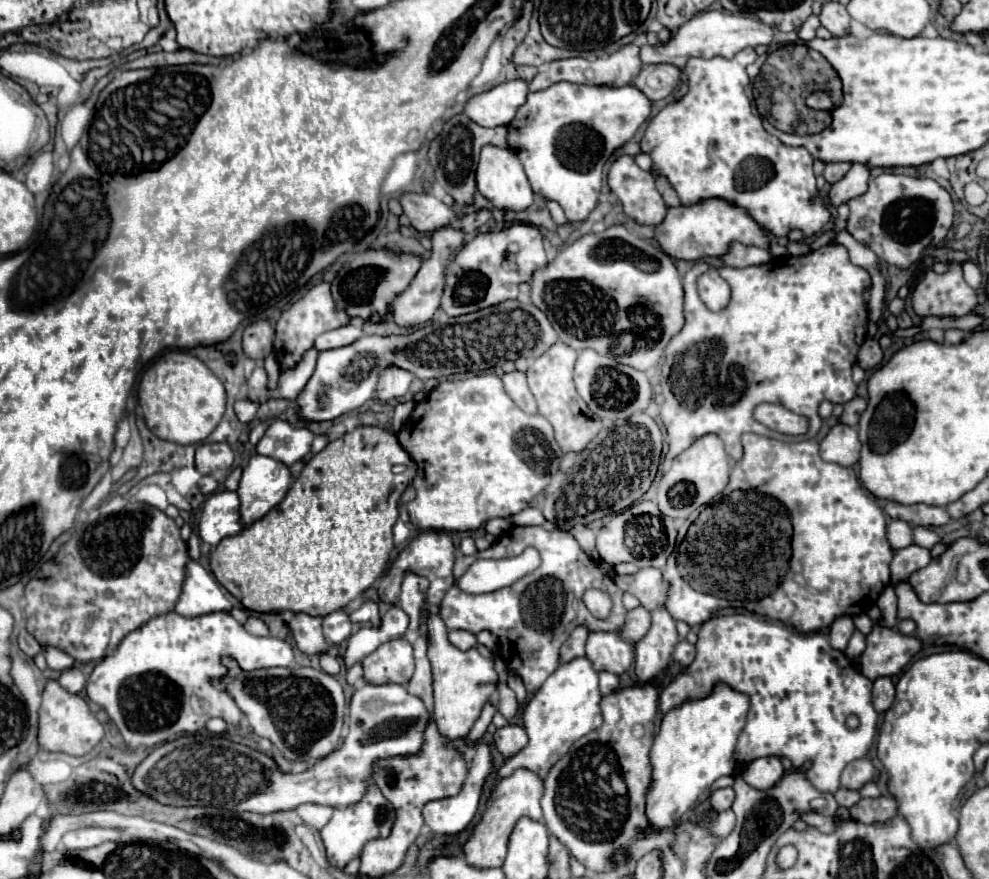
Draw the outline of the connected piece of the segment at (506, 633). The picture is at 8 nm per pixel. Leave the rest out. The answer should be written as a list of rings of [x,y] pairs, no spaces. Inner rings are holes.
[[[514,525],[486,551],[478,551],[470,557],[460,555],[454,565],[454,577],[460,577],[474,559],[516,557],[528,545],[536,547],[542,557],[542,563],[534,573],[524,575],[510,587],[484,595],[470,595],[460,591],[458,587],[452,587],[438,607],[440,617],[448,629],[466,629],[470,633],[490,631],[492,635],[496,635],[502,657],[506,659],[508,667],[524,681],[528,693],[536,693],[542,683],[558,669],[558,649],[568,639],[574,627],[582,625],[588,631],[618,631],[624,623],[626,609],[622,605],[622,591],[608,575],[600,573],[598,565],[580,549],[572,533],[566,531],[544,531],[542,527]],[[590,587],[604,589],[606,593],[610,593],[614,601],[610,617],[596,619],[588,613],[582,603],[582,595]]]

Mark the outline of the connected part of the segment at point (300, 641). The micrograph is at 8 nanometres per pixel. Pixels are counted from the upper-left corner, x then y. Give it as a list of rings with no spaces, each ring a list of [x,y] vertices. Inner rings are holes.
[[[292,613],[286,621],[286,627],[294,639],[294,645],[304,655],[322,655],[328,653],[334,645],[326,641],[322,633],[322,617],[308,617],[304,613]]]

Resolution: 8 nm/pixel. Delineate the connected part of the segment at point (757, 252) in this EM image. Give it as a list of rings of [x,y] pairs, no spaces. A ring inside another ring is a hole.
[[[732,245],[732,249],[722,257],[730,267],[750,267],[762,265],[772,259],[772,253],[760,247],[746,247],[746,245]]]

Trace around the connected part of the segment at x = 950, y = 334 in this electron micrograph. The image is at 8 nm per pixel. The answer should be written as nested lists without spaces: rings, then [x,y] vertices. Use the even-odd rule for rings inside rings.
[[[946,329],[946,331],[944,331],[944,341],[946,341],[946,343],[952,343],[952,345],[964,343],[966,337],[968,337],[968,333],[962,331],[962,329]]]

